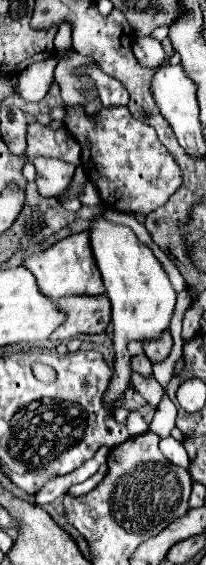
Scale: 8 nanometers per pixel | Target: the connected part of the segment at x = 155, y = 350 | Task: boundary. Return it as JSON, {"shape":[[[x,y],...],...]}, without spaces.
{"shape":[[[165,332],[165,336],[161,340],[155,340],[155,342],[145,342],[143,344],[143,350],[145,350],[145,356],[157,364],[157,362],[163,362],[169,352],[171,352],[171,346],[173,346],[173,340],[171,340],[171,334]]]}

